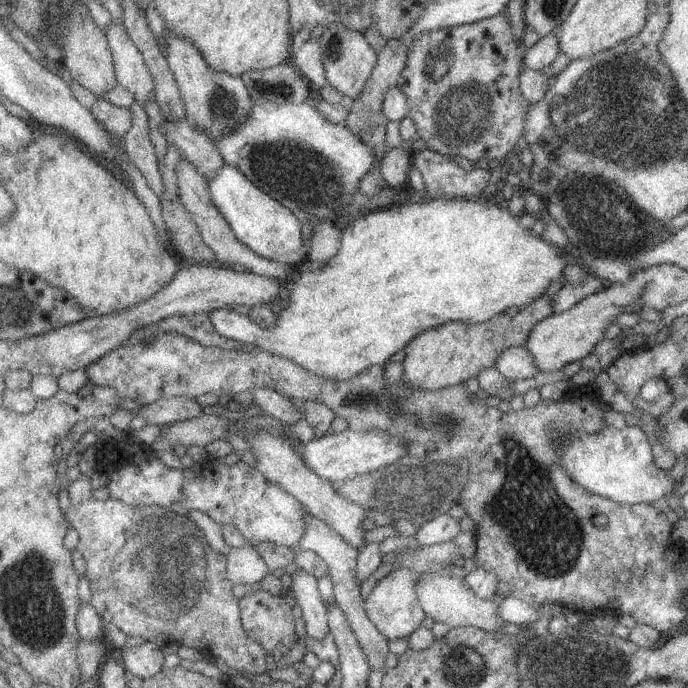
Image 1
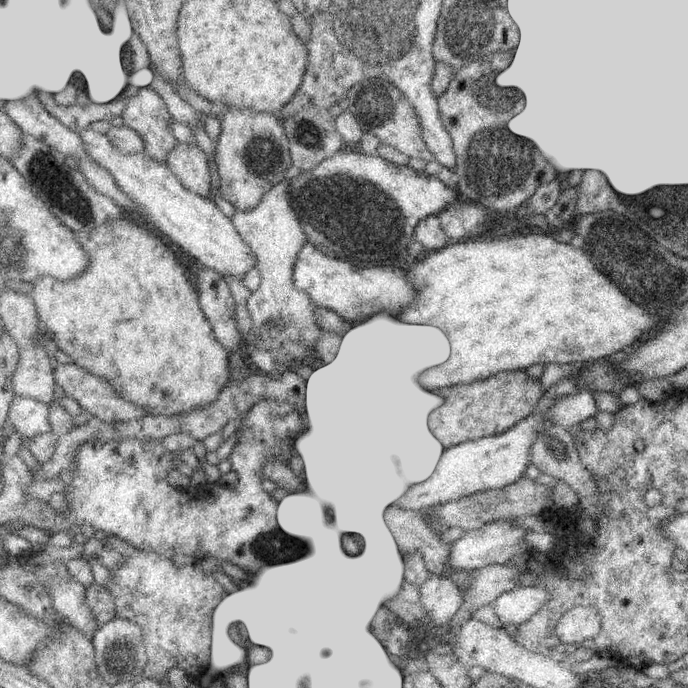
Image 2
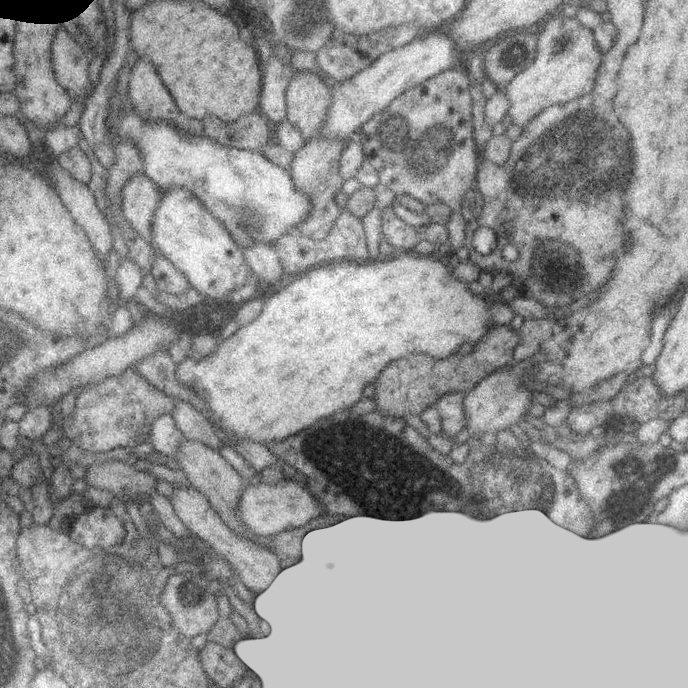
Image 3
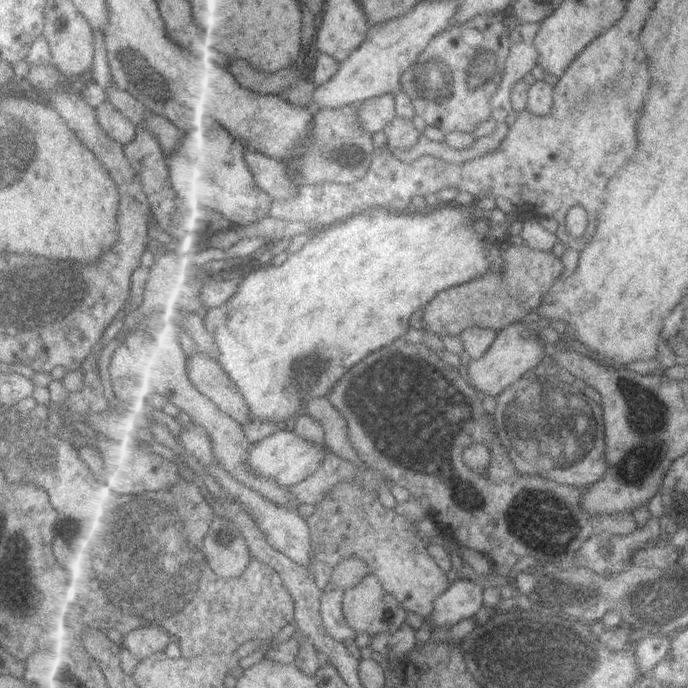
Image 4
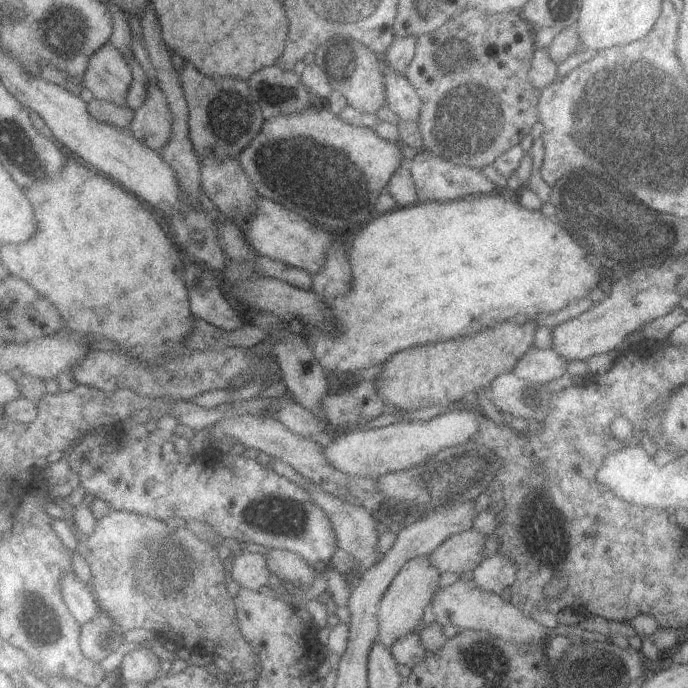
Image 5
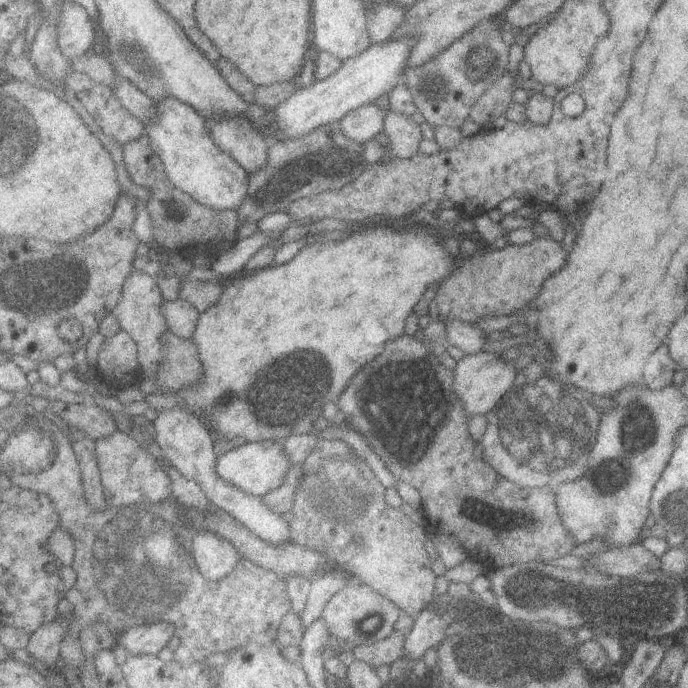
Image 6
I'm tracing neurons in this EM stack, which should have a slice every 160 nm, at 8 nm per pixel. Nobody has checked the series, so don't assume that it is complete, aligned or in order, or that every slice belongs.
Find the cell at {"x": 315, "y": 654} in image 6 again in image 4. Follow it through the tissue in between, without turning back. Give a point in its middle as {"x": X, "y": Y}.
{"x": 333, "y": 619}

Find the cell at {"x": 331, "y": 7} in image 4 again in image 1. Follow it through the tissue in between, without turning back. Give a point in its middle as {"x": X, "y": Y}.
{"x": 348, "y": 58}

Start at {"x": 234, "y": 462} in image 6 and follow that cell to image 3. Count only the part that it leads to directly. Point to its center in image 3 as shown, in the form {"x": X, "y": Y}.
{"x": 266, "y": 510}

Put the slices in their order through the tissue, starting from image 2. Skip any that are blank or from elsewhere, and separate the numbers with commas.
2, 5, 1, 3, 4, 6

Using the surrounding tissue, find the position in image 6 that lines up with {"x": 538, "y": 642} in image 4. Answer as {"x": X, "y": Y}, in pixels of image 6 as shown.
{"x": 537, "y": 647}

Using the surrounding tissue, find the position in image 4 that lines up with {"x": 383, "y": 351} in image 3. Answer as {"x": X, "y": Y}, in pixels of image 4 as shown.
{"x": 423, "y": 295}

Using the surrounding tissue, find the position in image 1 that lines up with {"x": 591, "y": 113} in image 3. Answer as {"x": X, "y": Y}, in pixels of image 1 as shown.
{"x": 627, "y": 59}

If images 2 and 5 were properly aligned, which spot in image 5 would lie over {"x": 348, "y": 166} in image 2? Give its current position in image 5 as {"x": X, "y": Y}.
{"x": 322, "y": 132}

